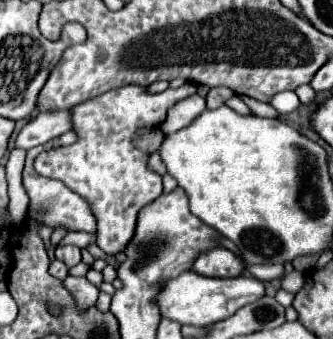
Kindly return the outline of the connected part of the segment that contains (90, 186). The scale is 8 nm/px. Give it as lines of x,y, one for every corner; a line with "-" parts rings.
186,82
184,86
180,86
176,90
168,88
162,94
148,94
146,88
142,88
142,86
124,86
124,88
110,90
110,92
102,94
102,96
96,96
96,98
92,98
92,100
72,108
74,132
78,134
78,142
76,144
52,148
52,150
42,152
42,154
36,156
34,170
40,176
60,180
68,188
78,192
80,196
88,198
88,202
92,204
92,210
96,212
96,218
98,218
98,232
96,232
98,242
96,244
106,254
124,252
124,248
128,246
128,240
132,240
132,236
134,236
138,212
146,204
150,204
150,200
156,200
162,194
162,176
158,176
156,172
148,170
146,154
142,154
134,146
136,130
138,128
146,128
146,126
160,126
166,120
168,108
172,108
176,102
196,94
196,90
198,90
198,84
192,84
192,82

